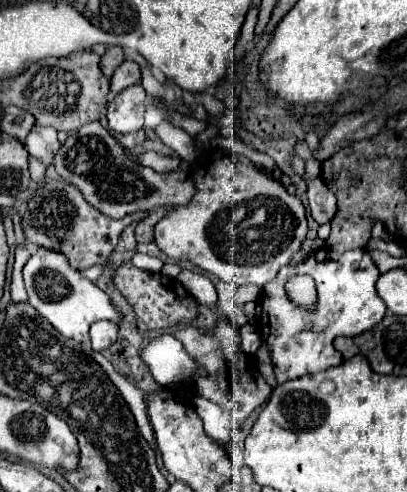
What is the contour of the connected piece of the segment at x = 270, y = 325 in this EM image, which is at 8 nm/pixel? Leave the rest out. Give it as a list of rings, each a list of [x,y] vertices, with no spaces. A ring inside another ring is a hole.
[[[327,246],[311,252],[299,266],[283,266],[273,282],[261,292],[261,318],[259,330],[263,340],[269,344],[277,382],[285,382],[303,374],[327,370],[343,362],[343,356],[335,350],[335,336],[359,336],[373,328],[385,316],[385,304],[375,292],[379,270],[371,260],[369,250],[351,250],[335,254]],[[309,274],[315,278],[319,304],[313,314],[301,314],[301,308],[289,302],[283,286],[289,276]]]

